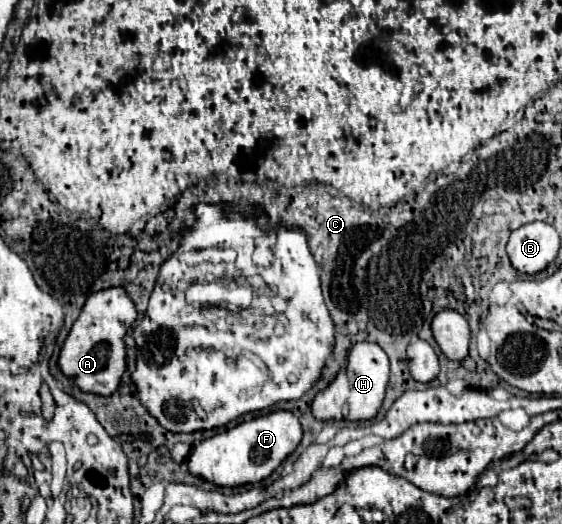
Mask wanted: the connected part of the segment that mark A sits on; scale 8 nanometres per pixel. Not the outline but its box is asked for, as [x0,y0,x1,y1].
[58,287,138,395]

